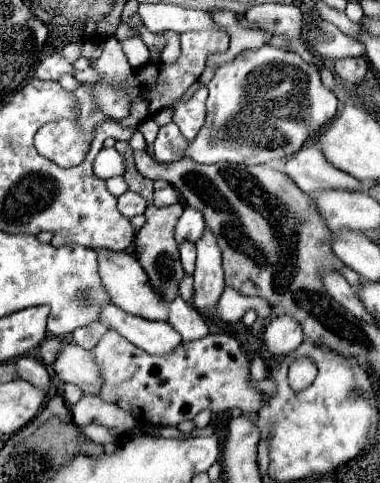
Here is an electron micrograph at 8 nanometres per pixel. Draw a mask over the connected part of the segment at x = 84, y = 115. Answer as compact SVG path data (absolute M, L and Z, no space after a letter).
M81 85L77 91L73 91L79 99L79 119L77 121L55 121L55 123L47 123L45 127L39 129L39 133L35 135L35 147L41 155L45 155L47 159L55 161L59 167L73 167L79 165L85 159L89 141L93 139L93 131L95 127L105 121L107 117L99 111L95 111L93 105L93 93L91 93L91 85Z

